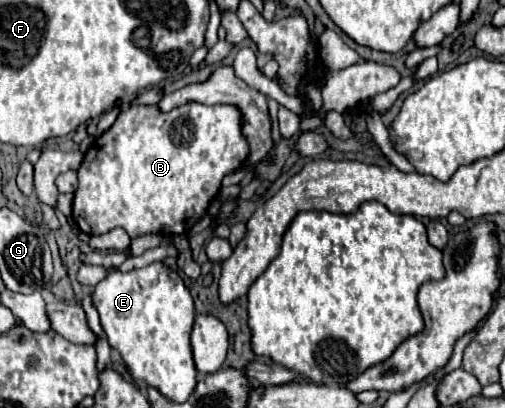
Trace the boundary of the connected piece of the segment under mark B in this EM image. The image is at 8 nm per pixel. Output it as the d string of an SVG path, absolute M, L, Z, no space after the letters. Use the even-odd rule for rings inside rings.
M185 104L173 112L161 112L157 106L131 106L121 112L115 124L99 136L85 152L79 168L79 188L73 200L73 218L81 232L89 236L107 234L113 228L123 228L131 238L159 232L183 234L203 214L221 188L221 180L243 168L249 156L247 138L241 132L243 114L231 104Z

